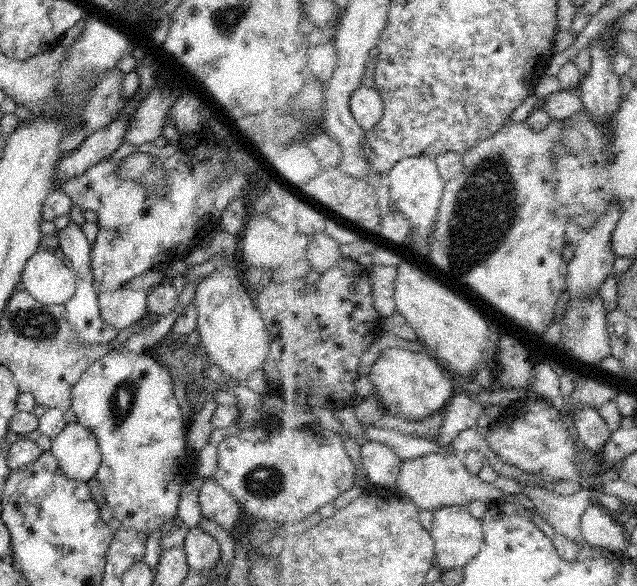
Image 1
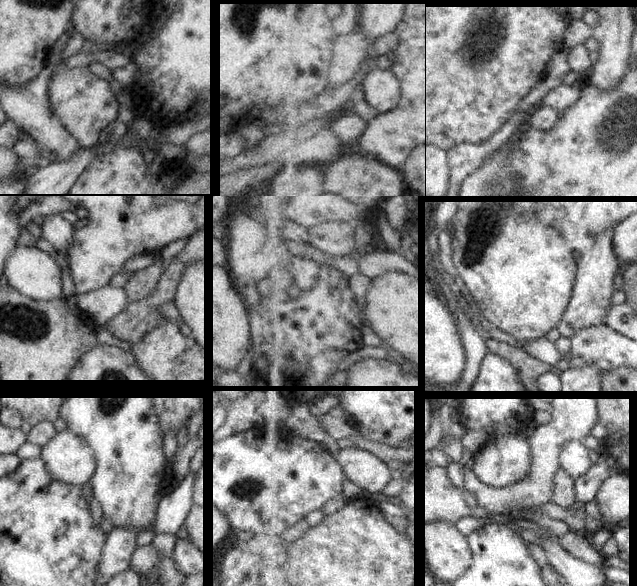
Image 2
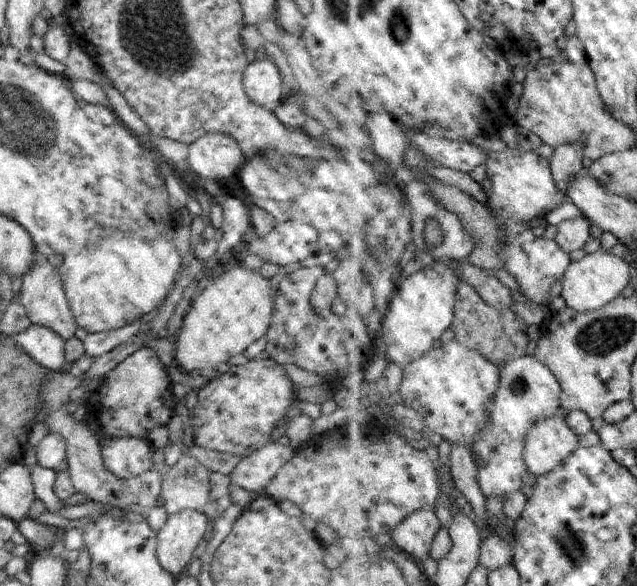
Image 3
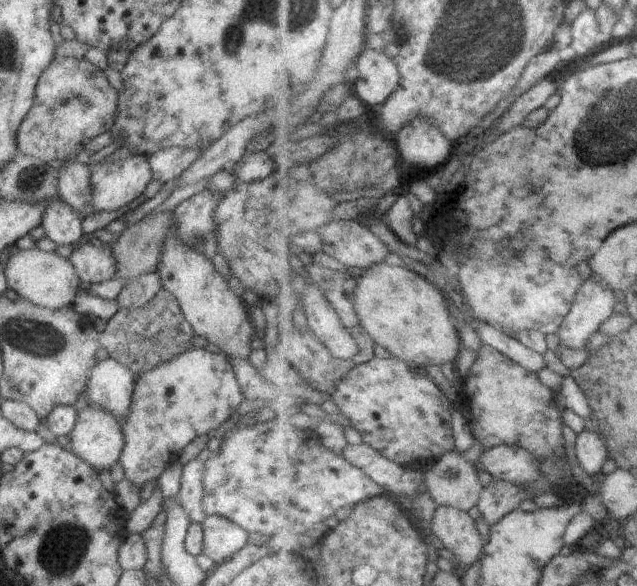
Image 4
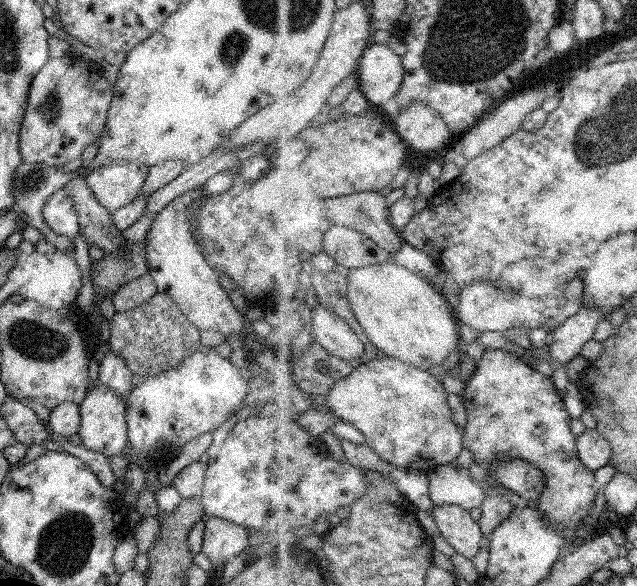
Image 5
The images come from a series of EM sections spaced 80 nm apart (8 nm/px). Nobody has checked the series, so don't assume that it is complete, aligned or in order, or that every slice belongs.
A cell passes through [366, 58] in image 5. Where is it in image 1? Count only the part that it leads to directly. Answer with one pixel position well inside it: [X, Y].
[368, 105]

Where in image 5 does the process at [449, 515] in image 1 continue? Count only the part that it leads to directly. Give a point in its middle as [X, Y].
[456, 524]

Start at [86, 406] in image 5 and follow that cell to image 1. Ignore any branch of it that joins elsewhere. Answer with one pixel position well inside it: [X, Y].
[76, 451]

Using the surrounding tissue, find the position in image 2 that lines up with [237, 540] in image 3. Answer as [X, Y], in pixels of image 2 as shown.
[388, 539]

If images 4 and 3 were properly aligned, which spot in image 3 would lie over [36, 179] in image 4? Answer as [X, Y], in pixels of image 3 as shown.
[600, 179]

